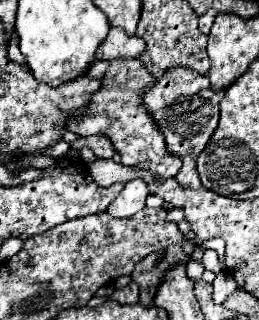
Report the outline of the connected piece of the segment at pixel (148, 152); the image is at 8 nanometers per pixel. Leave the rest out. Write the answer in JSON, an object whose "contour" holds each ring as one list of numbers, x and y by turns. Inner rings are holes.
{"contour":[[114,59,104,75,104,87,92,97,92,115,84,115,80,123,72,123,70,131,88,137,88,135,104,135,112,141,114,149,120,153,124,165,140,167,152,171,158,179,168,179,178,173,182,167,182,159,170,155,164,147,164,137,156,131,152,117,144,107,140,107,140,89,152,85,154,77,146,71,146,67,138,59]]}

